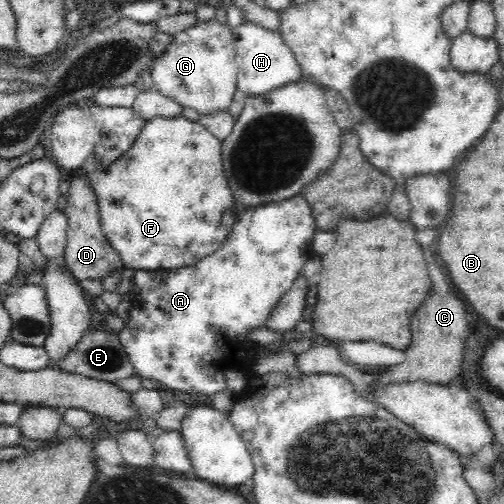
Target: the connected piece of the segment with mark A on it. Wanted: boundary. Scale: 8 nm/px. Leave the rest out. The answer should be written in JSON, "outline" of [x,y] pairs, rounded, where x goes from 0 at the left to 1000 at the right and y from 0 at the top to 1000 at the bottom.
{"outline":[[[589,385],[569,397],[556,397],[548,403],[534,403],[508,413],[492,437],[488,425],[478,417],[464,429],[464,437],[468,437],[468,440],[460,444],[464,452],[458,452],[458,458],[452,462],[452,472],[448,472],[440,488],[437,488],[429,500],[423,500],[417,508],[407,508],[397,520],[391,520],[383,528],[349,532],[341,538],[327,538],[325,534],[270,538],[266,552],[268,567],[258,587],[254,641],[246,641],[242,655],[238,655],[232,665],[234,673],[238,673],[238,681],[242,681],[242,688],[246,688],[246,696],[250,696],[250,706],[258,712],[266,736],[270,736],[270,744],[278,746],[284,756],[294,750],[304,750],[317,758],[317,762],[325,762],[325,766],[341,770],[349,778],[361,776],[425,784],[429,778],[448,772],[448,756],[444,740],[440,740],[444,734],[464,730],[494,746],[492,738],[498,722],[504,722],[508,712],[556,700],[546,696],[536,698],[536,694],[528,692],[528,687],[524,687],[520,694],[512,694],[508,687],[502,687],[498,679],[490,677],[486,663],[502,651],[524,649],[524,635],[530,633],[534,619],[540,619],[540,613],[552,603],[558,587],[563,587],[563,581],[571,579],[571,573],[591,556],[601,524],[615,508],[623,506],[617,488],[623,462],[629,458],[629,448],[617,425],[617,409],[611,407],[611,401],[597,385]]]}

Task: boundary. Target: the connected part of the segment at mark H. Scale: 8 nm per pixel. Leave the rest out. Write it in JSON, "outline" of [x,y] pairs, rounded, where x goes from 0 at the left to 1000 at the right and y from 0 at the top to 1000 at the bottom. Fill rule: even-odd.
{"outline":[[[488,42],[462,56],[462,93],[470,123],[470,177],[452,220],[464,238],[476,230],[492,188],[524,188],[567,165],[599,159],[595,129],[579,97],[562,81],[556,62],[540,62],[500,42]]]}

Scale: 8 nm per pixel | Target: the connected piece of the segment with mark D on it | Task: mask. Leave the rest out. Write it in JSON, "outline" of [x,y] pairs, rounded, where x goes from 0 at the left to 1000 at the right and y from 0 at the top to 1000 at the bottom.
{"outline":[[[159,353],[143,357],[131,395],[135,399],[129,411],[129,429],[135,437],[135,452],[123,516],[131,530],[155,558],[206,554],[220,540],[244,536],[246,522],[238,506],[224,496],[214,474],[208,472],[208,464],[202,460],[198,425],[194,423],[194,401],[188,385],[181,379],[179,367],[171,359],[159,357]]]}

